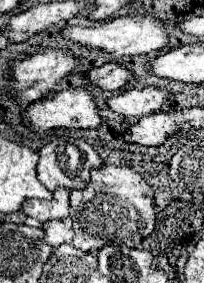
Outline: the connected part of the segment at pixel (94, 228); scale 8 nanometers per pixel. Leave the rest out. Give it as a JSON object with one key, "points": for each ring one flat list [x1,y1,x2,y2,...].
{"points":[[103,165,95,171,91,171,91,181,87,189,83,191,71,191,71,213,63,221,49,221,45,223,45,243,51,247,59,247,63,243,77,247,81,251,99,251,105,245,125,245,129,249,135,249,141,245,141,241,153,233,155,229,155,197,147,181,133,171,131,167,115,167,115,165]]}

